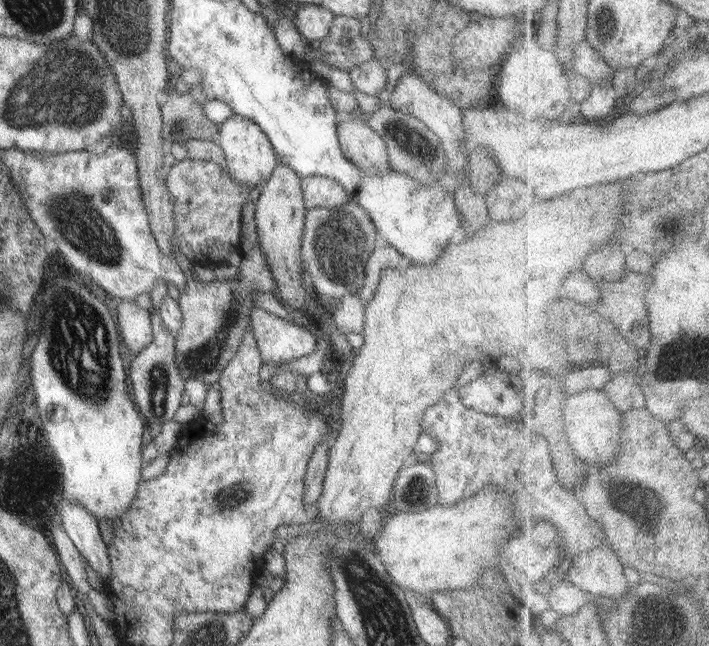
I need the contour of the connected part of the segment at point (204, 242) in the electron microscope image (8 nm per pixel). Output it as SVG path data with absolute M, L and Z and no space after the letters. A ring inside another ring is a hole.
M185 158L176 160L172 166L167 167L165 180L166 188L170 192L172 206L174 206L174 238L178 249L190 261L207 265L210 262L227 260L228 254L238 250L240 244L240 228L242 228L242 207L249 199L248 186L240 185L234 181L222 165L212 160L192 160Z

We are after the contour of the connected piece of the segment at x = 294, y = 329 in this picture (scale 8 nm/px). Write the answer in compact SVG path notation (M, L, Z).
M252 307L251 328L264 361L292 361L311 356L319 336L261 307Z

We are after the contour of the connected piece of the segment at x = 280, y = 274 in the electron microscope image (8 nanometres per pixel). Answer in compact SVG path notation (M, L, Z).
M278 160L270 179L262 184L263 188L255 204L255 223L258 232L258 245L278 283L282 302L306 313L310 297L302 284L303 261L301 254L302 237L305 225L306 206L301 189L302 176L294 169Z

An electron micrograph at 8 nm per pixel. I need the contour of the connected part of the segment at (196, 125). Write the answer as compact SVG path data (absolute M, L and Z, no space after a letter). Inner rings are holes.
M173 90L167 101L160 107L160 113L161 135L170 143L179 143L183 146L184 142L187 142L189 139L213 142L216 142L218 139L220 124L212 122L204 114L203 104L196 102L188 92L180 94L176 90Z

